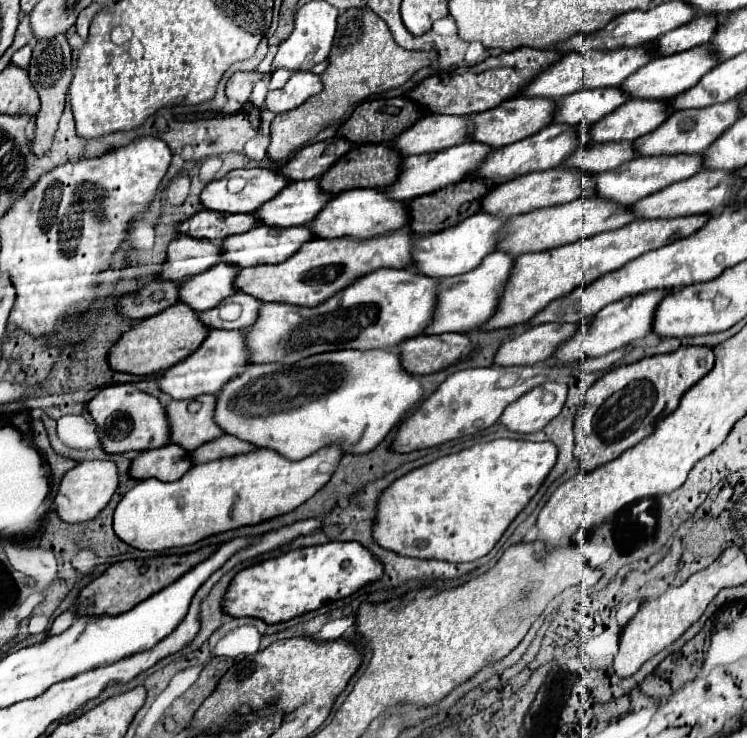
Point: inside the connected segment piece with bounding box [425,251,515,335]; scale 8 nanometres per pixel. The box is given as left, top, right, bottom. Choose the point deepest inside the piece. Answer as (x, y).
(466, 301)

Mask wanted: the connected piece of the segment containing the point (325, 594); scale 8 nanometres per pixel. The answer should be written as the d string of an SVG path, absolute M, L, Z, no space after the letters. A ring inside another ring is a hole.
M325 543L293 549L239 571L227 589L223 611L231 617L255 617L265 623L281 623L319 609L327 599L337 601L349 597L381 575L383 565L359 543Z

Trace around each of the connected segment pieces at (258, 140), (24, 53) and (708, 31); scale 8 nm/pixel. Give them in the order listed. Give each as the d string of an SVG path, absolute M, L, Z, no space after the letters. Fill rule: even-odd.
M257 135L255 139L251 139L251 141L245 145L245 155L247 155L249 159L261 161L261 159L265 159L265 155L267 155L267 147L269 147L269 135Z
M25 45L25 47L21 47L21 49L13 55L11 63L27 69L27 67L29 67L29 59L31 59L31 45Z
M701 15L691 19L691 23L685 23L683 27L677 27L675 31L669 31L667 35L659 35L659 39L651 41L651 47L659 47L659 55L675 55L687 49L693 49L697 45L709 43L711 35L715 35L719 17L715 15Z

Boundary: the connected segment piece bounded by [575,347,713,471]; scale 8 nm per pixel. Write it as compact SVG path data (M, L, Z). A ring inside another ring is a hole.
M681 347L673 353L643 357L641 361L619 365L591 385L587 399L575 419L575 459L583 471L597 469L625 449L653 433L659 419L679 407L683 393L713 369L713 351L709 347Z

